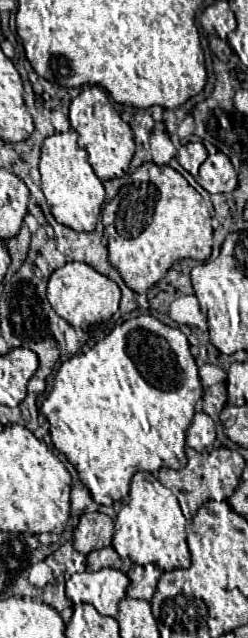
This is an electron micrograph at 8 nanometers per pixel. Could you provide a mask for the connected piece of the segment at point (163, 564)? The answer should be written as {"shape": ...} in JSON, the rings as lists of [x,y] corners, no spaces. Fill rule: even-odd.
{"shape":[[[137,472],[133,476],[129,495],[117,512],[113,548],[121,556],[125,550],[133,564],[155,564],[163,572],[189,568],[191,556],[187,548],[186,522],[177,496],[165,488],[151,472]]]}

